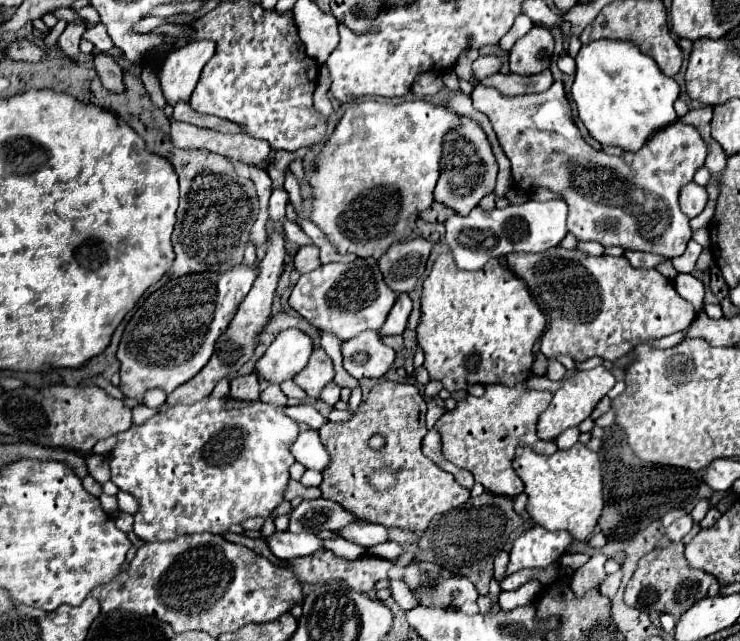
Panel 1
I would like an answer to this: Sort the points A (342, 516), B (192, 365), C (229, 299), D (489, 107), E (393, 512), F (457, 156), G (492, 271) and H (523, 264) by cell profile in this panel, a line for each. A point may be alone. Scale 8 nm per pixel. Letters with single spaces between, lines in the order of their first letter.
A
B C
D
E
F
G
H

